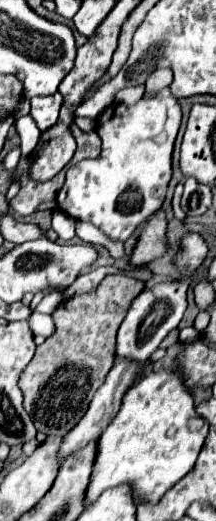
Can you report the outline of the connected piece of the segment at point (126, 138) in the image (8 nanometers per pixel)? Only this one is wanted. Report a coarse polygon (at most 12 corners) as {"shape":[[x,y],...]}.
{"shape":[[167,89],[97,119],[59,209],[125,241],[161,209],[181,107]]}

